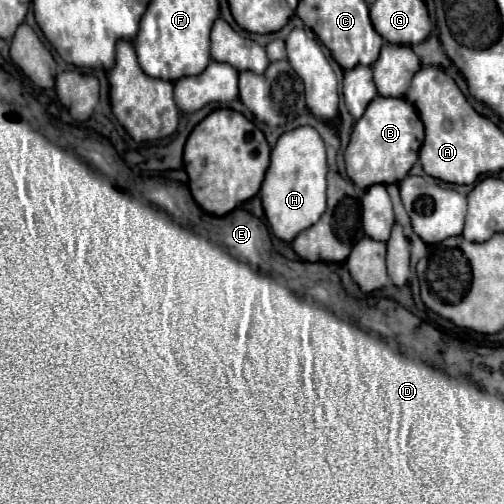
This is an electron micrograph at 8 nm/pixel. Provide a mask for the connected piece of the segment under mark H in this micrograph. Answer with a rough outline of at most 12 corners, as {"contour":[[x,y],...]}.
{"contour":[[314,127],[280,135],[260,191],[278,239],[326,211],[326,147]]}

